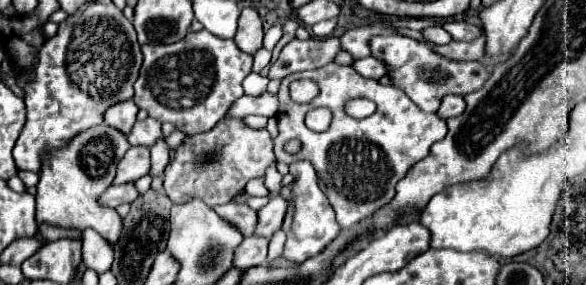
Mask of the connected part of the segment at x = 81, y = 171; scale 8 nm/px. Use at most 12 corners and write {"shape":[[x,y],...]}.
{"shape":[[93,126],[41,154],[37,222],[93,228],[111,244],[123,220],[97,198],[129,150]]}

